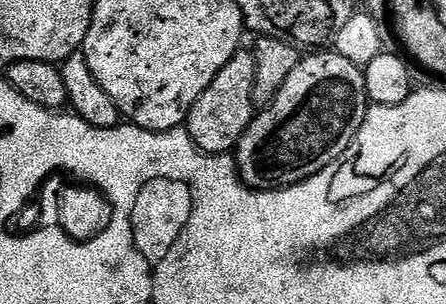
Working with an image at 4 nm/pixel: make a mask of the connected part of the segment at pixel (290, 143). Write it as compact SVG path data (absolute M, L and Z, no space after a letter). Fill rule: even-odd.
M322 49L307 55L310 55L307 59L306 56L299 58L296 69L292 69L288 81L284 81L283 88L276 95L276 101L255 114L250 127L238 142L238 176L255 191L278 191L281 187L303 183L308 177L320 173L353 148L360 125L364 125L368 100L363 68L352 65L348 57L340 57L333 49Z

